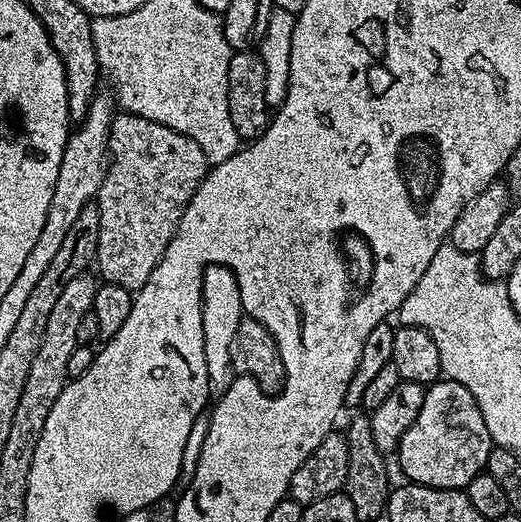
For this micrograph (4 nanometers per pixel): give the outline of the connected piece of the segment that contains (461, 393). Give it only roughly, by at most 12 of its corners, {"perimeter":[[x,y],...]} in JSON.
{"perimeter":[[444,377],[398,444],[413,484],[465,490],[494,444]]}

